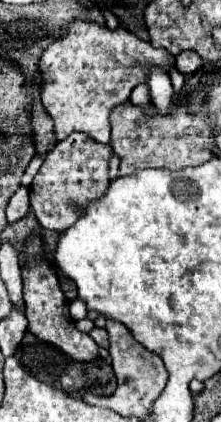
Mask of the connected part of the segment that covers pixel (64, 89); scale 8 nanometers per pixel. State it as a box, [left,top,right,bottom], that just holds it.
[38,19,174,143]

